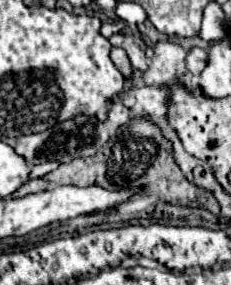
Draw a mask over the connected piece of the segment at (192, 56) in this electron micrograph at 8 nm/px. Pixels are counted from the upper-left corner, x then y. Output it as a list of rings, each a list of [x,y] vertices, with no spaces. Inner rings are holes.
[[[192,47],[186,55],[186,67],[192,75],[198,75],[206,65],[206,51],[200,47]]]

